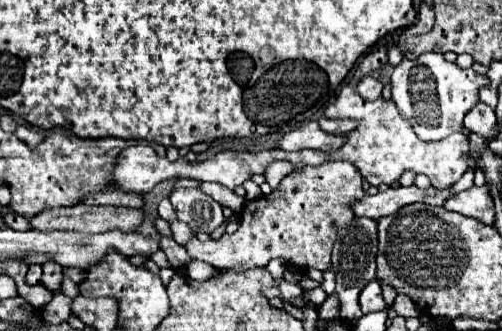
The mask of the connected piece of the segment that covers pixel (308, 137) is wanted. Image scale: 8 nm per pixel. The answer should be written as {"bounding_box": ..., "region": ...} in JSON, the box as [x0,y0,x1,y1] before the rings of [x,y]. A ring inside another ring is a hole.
{"bounding_box":[278,121,346,151],"region":[[[316,121],[302,125],[296,131],[286,133],[278,147],[284,151],[300,151],[300,149],[318,149],[318,151],[334,151],[346,143],[346,135],[330,135],[324,133]]]}

